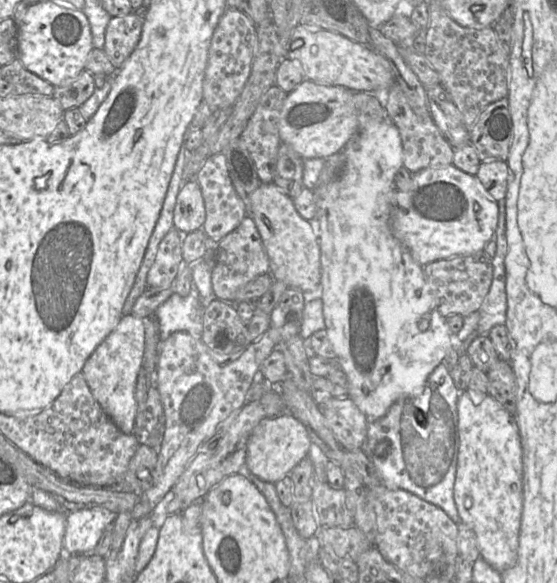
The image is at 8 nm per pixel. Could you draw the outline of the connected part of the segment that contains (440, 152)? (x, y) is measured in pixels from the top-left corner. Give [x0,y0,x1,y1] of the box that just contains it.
[385,83,454,173]

